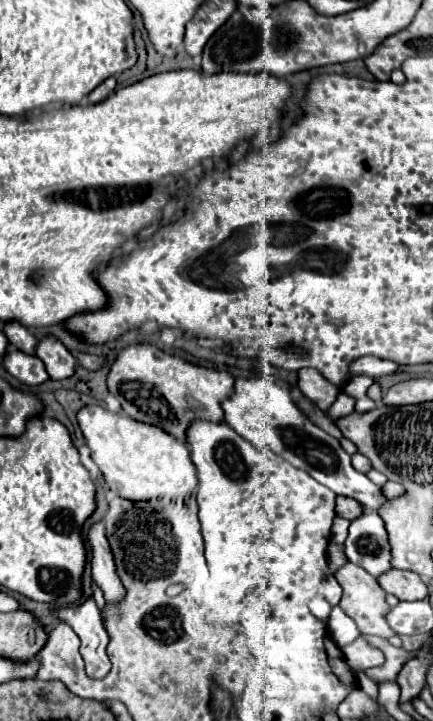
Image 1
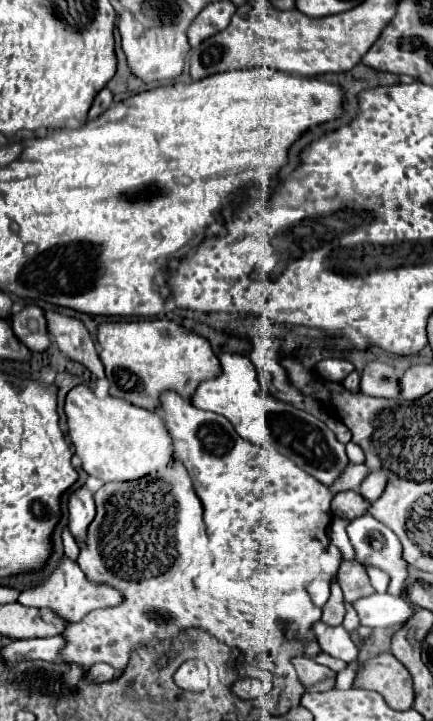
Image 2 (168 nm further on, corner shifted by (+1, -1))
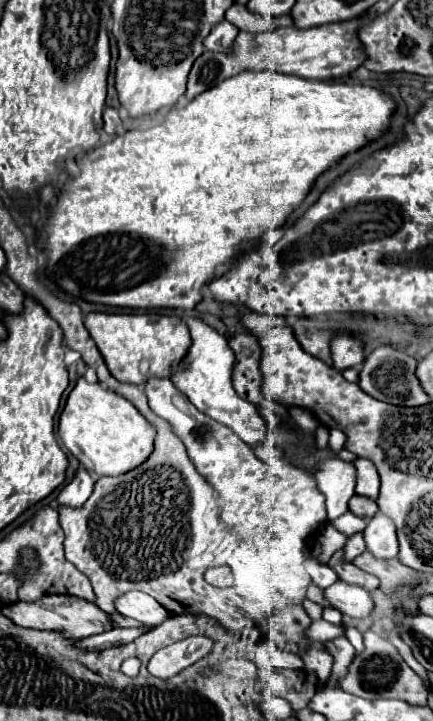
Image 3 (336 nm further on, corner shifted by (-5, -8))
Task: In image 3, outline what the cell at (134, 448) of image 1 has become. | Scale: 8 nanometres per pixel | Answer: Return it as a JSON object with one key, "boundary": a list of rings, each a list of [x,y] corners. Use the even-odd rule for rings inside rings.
{"boundary":[[[83,376],[67,396],[65,408],[59,416],[57,434],[65,448],[93,476],[119,476],[133,470],[147,460],[155,440],[155,428],[129,400],[103,388],[99,382],[89,384]]]}

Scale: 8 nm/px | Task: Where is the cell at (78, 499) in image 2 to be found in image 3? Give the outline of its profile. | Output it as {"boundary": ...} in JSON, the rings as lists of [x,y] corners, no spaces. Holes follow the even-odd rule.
{"boundary":[[[77,468],[75,476],[57,494],[57,502],[77,508],[77,506],[85,504],[85,500],[91,496],[93,484],[95,484],[93,476],[85,468]]]}

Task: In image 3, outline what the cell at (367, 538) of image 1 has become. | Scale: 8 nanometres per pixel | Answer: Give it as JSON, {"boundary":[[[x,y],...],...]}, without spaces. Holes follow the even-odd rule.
{"boundary":[[[377,512],[363,530],[367,550],[373,552],[375,558],[395,558],[399,554],[399,544],[395,536],[395,524],[381,512]]]}

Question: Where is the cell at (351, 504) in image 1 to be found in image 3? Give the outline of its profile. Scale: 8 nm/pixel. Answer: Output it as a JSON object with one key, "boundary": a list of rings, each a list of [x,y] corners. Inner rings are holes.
{"boundary":[[[355,494],[355,496],[349,500],[349,510],[351,510],[353,514],[361,516],[361,518],[373,518],[375,512],[379,510],[379,506],[377,506],[375,500],[369,500],[369,498],[365,498],[365,496]]]}

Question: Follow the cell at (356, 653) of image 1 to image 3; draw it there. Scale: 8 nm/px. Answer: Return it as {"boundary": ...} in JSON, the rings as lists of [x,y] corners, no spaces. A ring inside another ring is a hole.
{"boundary":[[[314,584],[309,585],[307,589],[307,598],[312,602],[321,605],[323,608],[331,607],[329,602],[327,602],[327,600],[324,598],[323,590],[316,587]]]}

